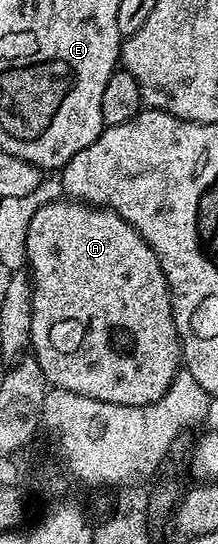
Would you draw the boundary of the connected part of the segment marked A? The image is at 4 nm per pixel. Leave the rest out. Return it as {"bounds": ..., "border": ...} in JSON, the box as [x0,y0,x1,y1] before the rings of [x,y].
{"bounds":[26,199,183,405],"border":[[[74,199],[49,202],[33,215],[32,223],[29,225],[26,264],[29,266],[33,282],[29,345],[30,348],[35,348],[32,349],[33,355],[41,371],[54,388],[73,391],[77,395],[85,395],[89,399],[97,399],[114,405],[152,405],[165,395],[165,391],[169,391],[175,374],[180,372],[183,356],[183,348],[179,345],[177,327],[173,319],[171,289],[167,286],[165,271],[161,271],[161,263],[153,247],[145,243],[143,236],[128,221],[121,219],[121,215],[117,215],[112,209],[84,205],[83,202]]]}

